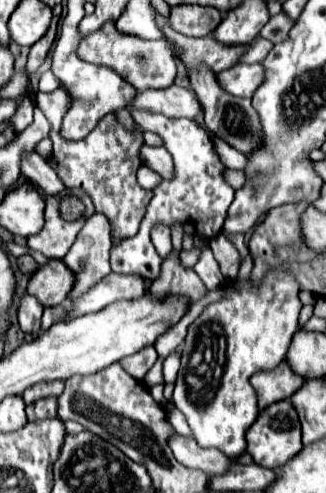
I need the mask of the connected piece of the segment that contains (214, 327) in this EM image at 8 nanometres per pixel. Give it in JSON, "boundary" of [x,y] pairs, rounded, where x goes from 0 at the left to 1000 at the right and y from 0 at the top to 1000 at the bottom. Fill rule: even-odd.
{"boundary":[[[844,546],[837,554],[825,554],[813,562],[813,570],[801,578],[776,578],[770,570],[752,570],[752,574],[733,574],[733,570],[709,570],[696,574],[696,598],[666,611],[666,615],[647,615],[623,627],[623,635],[580,659],[580,675],[574,675],[574,688],[561,696],[561,708],[555,708],[555,748],[549,748],[549,761],[543,761],[543,777],[537,777],[537,797],[531,797],[531,822],[567,842],[574,850],[574,862],[586,866],[592,874],[592,886],[604,890],[604,899],[617,907],[660,907],[672,911],[678,919],[690,919],[709,935],[721,935],[727,927],[739,927],[752,919],[752,878],[758,870],[782,858],[788,850],[788,838],[794,838],[794,826],[788,826],[788,801],[782,801],[782,789],[770,785],[764,777],[764,765],[782,757],[782,753],[801,753],[801,748],[837,748],[850,744],[874,720],[880,720],[880,708],[893,700],[893,688],[905,680],[905,671],[917,667],[917,627],[923,627],[923,611],[917,611],[917,578],[911,570],[887,558],[887,554],[868,554],[862,546]]]}

